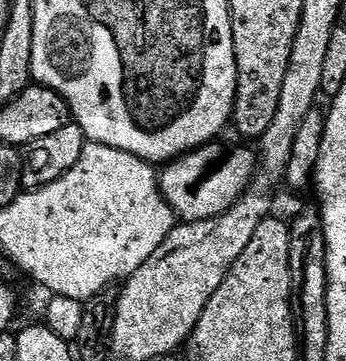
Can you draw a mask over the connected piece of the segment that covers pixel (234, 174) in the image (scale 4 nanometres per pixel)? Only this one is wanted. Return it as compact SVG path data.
M214 141L195 147L162 166L159 171L161 192L178 220L194 223L227 213L243 197L257 174L257 155L249 145L231 147L228 142Z

